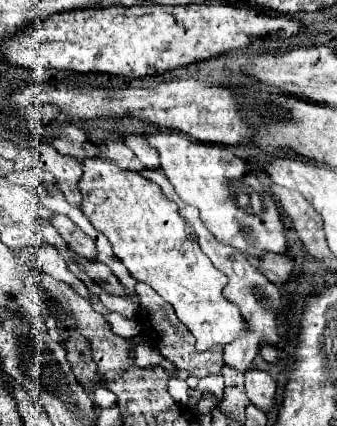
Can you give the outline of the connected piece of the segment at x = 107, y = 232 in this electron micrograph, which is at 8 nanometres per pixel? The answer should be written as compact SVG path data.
M89 157L81 165L81 211L91 225L109 239L115 257L129 273L137 281L151 285L173 305L179 321L195 335L197 349L225 347L235 337L241 337L241 333L245 333L241 313L235 305L225 301L221 293L227 285L227 277L217 271L199 249L193 229L181 219L177 205L161 195L159 185L137 171L119 169L117 163L107 157Z

